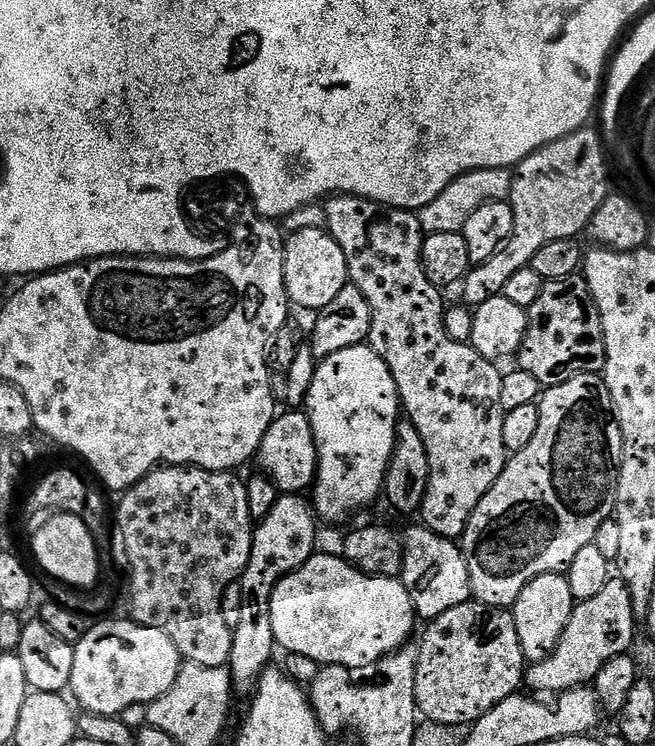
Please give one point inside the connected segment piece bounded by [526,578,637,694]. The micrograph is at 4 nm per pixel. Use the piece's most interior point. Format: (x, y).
(600, 628)

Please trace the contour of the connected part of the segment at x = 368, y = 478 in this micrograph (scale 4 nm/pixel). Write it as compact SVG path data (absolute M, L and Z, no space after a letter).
M367 343L338 350L338 354L330 354L316 364L316 372L312 376L312 385L303 407L316 439L318 467L314 481L315 511L321 517L344 516L347 512L370 503L375 496L379 497L384 487L389 458L392 457L393 446L396 444L396 425L402 412L398 386L383 358Z

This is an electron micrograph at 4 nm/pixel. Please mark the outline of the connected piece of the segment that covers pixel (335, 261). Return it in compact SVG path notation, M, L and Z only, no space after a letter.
M311 228L310 230L298 230L291 233L287 237L288 241L283 241L282 251L284 253L284 289L288 292L288 299L293 305L297 304L300 308L312 308L311 310L319 310L330 306L330 302L334 302L334 298L338 298L338 294L342 294L344 288L349 287L348 263L346 262L346 254L342 254L342 246L338 246L338 242L324 228Z

